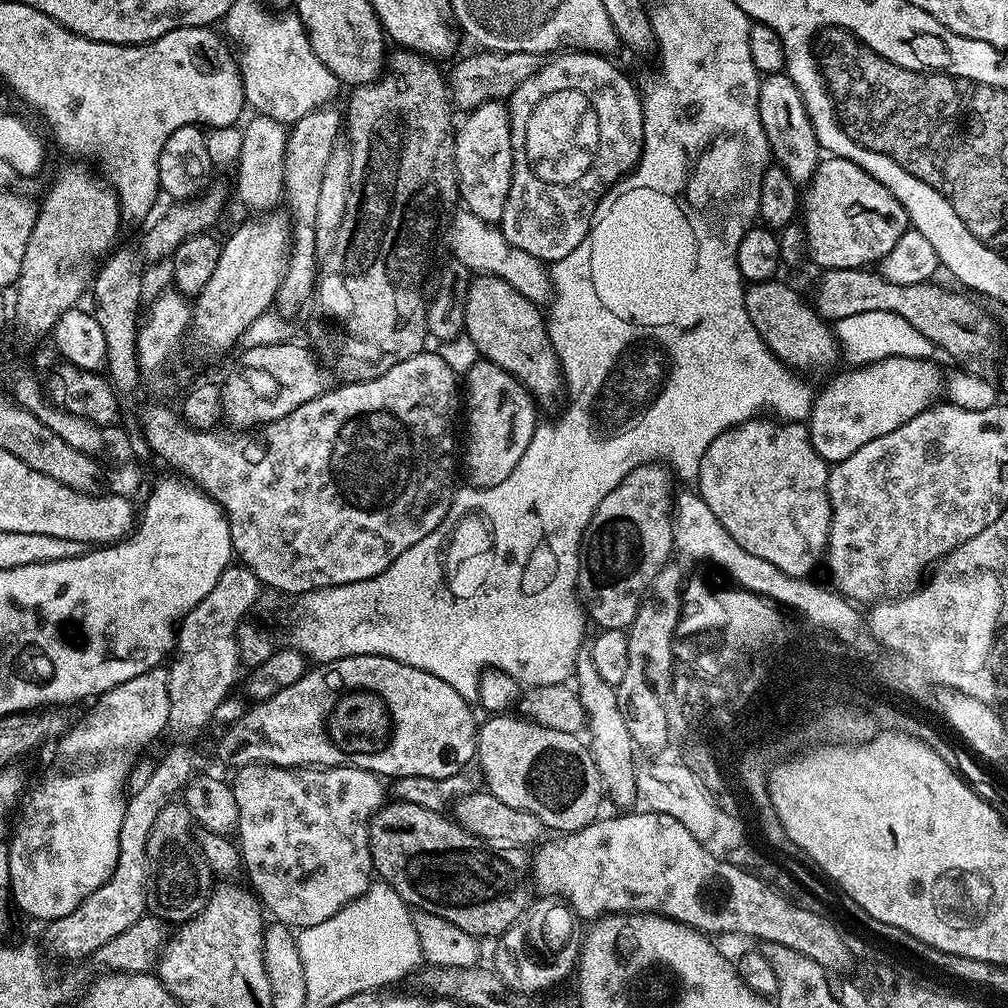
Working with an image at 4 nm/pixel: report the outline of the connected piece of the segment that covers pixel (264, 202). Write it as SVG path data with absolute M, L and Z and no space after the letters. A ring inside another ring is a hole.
M259 114L242 128L242 150L240 159L234 165L236 171L236 196L249 208L249 213L263 214L275 209L276 204L285 199L284 194L284 159L288 128L269 116Z

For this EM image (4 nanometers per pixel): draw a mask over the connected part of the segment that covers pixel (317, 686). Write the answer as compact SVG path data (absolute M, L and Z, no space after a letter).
M347 656L341 660L331 660L329 664L316 664L309 667L304 676L298 678L293 685L278 689L268 700L253 703L245 711L242 718L227 725L220 736L220 752L224 760L231 766L243 766L245 764L277 764L280 767L319 766L321 768L339 768L351 766L370 770L381 778L399 778L406 775L421 775L427 778L449 778L450 775L458 775L465 771L468 763L473 763L476 755L476 733L478 731L478 719L472 713L473 705L450 682L442 682L434 674L430 674L421 668L410 666L406 662L398 662L389 656Z

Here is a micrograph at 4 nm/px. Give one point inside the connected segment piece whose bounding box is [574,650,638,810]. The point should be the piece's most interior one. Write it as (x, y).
(614, 752)

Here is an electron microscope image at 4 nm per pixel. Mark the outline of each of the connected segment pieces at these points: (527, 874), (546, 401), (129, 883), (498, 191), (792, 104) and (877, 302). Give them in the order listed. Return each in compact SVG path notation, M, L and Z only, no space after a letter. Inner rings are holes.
M393 799L385 803L368 824L373 871L413 909L454 922L459 929L479 938L498 938L534 900L530 856L522 848L489 844L466 831L451 815L414 802Z
M477 275L465 296L464 329L483 359L491 361L524 384L537 409L555 413L565 403L564 372L550 342L548 321L541 305L518 294L510 282Z
M176 744L156 765L152 768L152 773L144 780L144 785L132 792L127 797L125 813L122 819L121 833L118 837L118 854L117 864L114 866L113 872L109 876L109 880L98 886L93 893L89 894L76 910L66 914L65 917L59 917L51 921L47 925L48 928L44 932L44 940L48 943L47 951L53 952L56 956L61 956L64 960L78 960L82 956L91 957L99 948L106 946L106 942L110 942L110 938L118 938L118 934L122 934L122 930L126 930L130 926L134 926L134 922L138 922L140 917L145 915L148 903L146 902L146 890L148 889L148 859L146 858L146 842L150 838L150 830L154 826L154 818L158 818L158 814L173 799L172 796L181 791L184 785L192 778L194 769L192 769L192 748L188 744Z
M487 100L471 109L464 121L455 129L456 181L460 187L459 199L463 207L487 224L499 225L502 210L506 210L506 198L512 181L512 118L507 103Z
M787 71L769 72L761 79L756 109L762 130L768 139L771 159L784 169L797 186L807 185L821 162L822 149L814 134L810 114L806 114L802 94L798 94L798 86L794 86Z
M868 266L825 268L819 275L814 307L825 320L835 322L850 318L850 314L868 314L874 310L894 312L906 318L906 322L910 322L910 326L914 326L937 349L945 348L954 359L961 360L963 371L987 380L997 375L1001 359L1000 328L995 318L975 300L975 295L964 290L955 292L935 282L899 285Z

